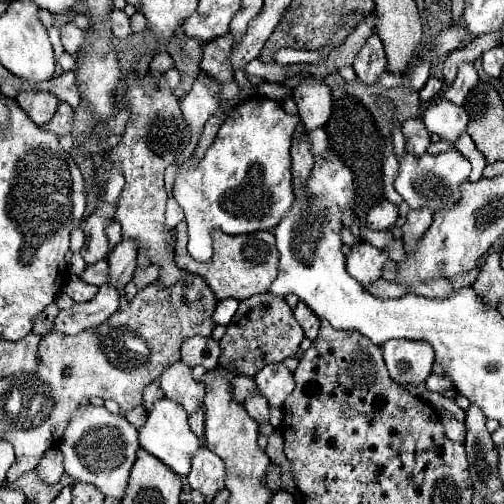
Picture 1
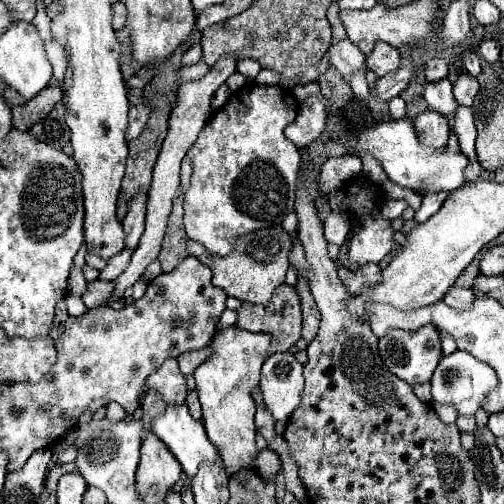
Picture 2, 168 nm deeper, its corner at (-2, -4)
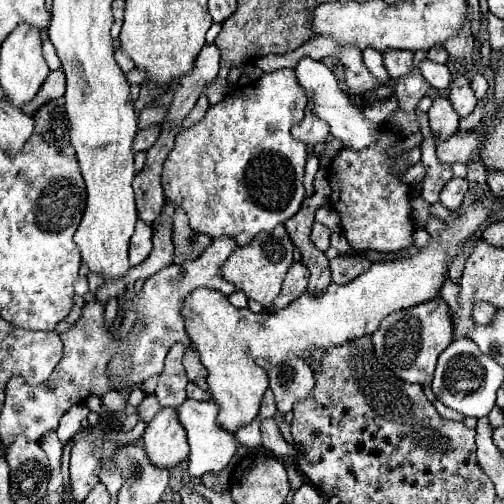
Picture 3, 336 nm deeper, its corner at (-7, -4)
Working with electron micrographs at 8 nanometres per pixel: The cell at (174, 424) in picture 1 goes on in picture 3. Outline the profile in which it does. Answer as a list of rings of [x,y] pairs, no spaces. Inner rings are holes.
[[[186,400],[178,410],[178,420],[186,430],[188,436],[188,444],[190,444],[190,456],[188,456],[188,472],[192,476],[204,476],[208,472],[216,474],[220,470],[224,470],[228,466],[228,462],[232,460],[234,452],[236,452],[236,442],[234,442],[234,434],[230,432],[222,432],[222,428],[216,424],[216,414],[218,408],[212,400],[208,402],[198,402],[198,400]]]

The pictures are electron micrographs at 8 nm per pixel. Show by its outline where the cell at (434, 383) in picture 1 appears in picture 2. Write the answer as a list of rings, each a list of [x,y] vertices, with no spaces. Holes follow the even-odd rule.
[[[455,350],[453,354],[443,356],[431,378],[433,400],[453,406],[463,416],[475,414],[481,408],[487,392],[491,392],[495,386],[497,386],[495,370],[491,370],[487,364],[475,360],[475,356],[471,356],[469,352],[463,352],[463,350]]]

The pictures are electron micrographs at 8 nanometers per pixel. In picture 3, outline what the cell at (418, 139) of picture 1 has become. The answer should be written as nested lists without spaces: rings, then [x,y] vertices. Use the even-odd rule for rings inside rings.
[[[436,98],[428,110],[430,130],[438,140],[446,140],[458,132],[458,116],[448,98]]]

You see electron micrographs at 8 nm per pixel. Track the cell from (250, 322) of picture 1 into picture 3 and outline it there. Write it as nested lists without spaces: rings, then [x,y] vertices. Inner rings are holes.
[[[294,262],[282,282],[282,292],[278,294],[274,304],[270,308],[266,308],[264,312],[270,314],[270,312],[278,312],[278,310],[286,308],[296,298],[300,298],[306,292],[306,288],[308,288],[308,270],[304,268],[302,262]]]

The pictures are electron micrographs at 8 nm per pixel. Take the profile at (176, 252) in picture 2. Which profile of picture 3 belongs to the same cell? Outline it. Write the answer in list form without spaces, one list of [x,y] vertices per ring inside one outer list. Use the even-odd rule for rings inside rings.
[[[176,208],[172,216],[172,242],[174,242],[174,264],[184,264],[186,260],[194,260],[208,248],[212,238],[204,234],[192,232],[186,212],[182,208]]]

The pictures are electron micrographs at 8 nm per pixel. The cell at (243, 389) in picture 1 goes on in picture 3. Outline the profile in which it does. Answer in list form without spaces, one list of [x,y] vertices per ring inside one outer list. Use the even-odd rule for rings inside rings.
[[[266,390],[261,405],[260,418],[272,418],[276,414],[276,402],[272,390]]]

